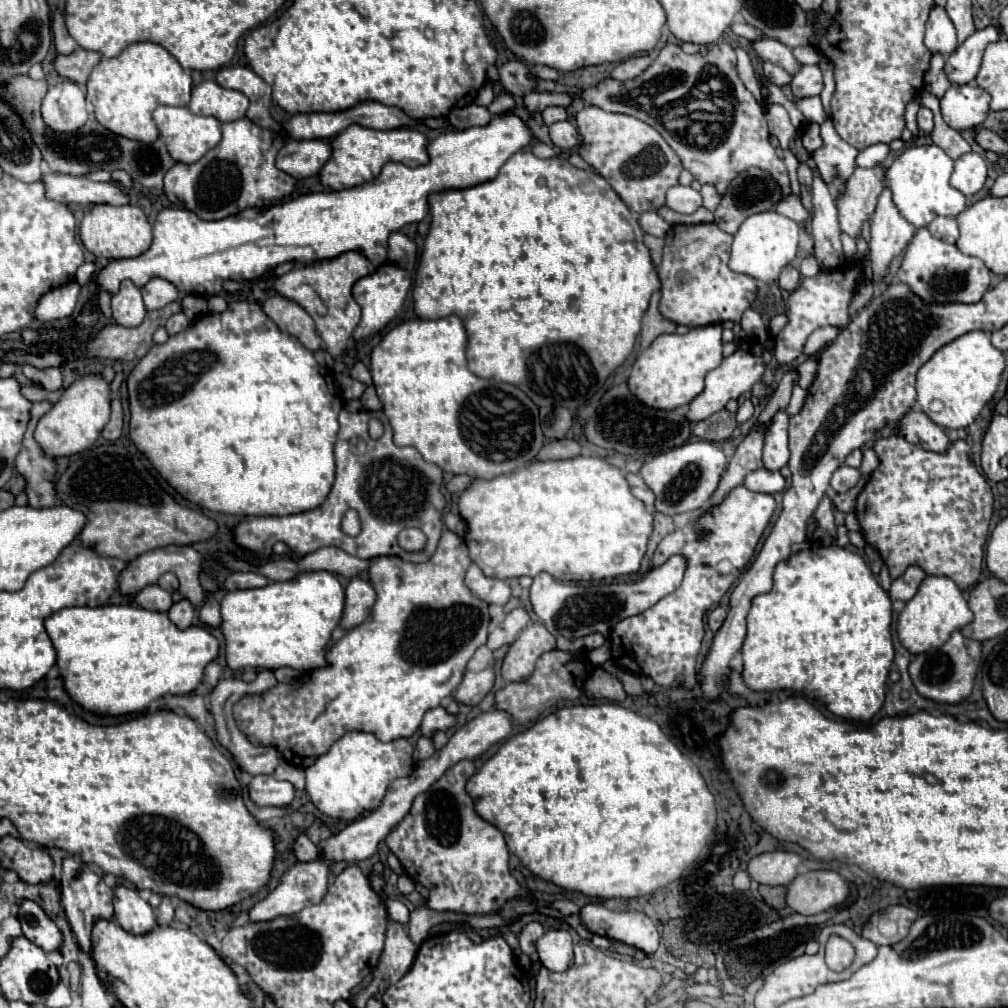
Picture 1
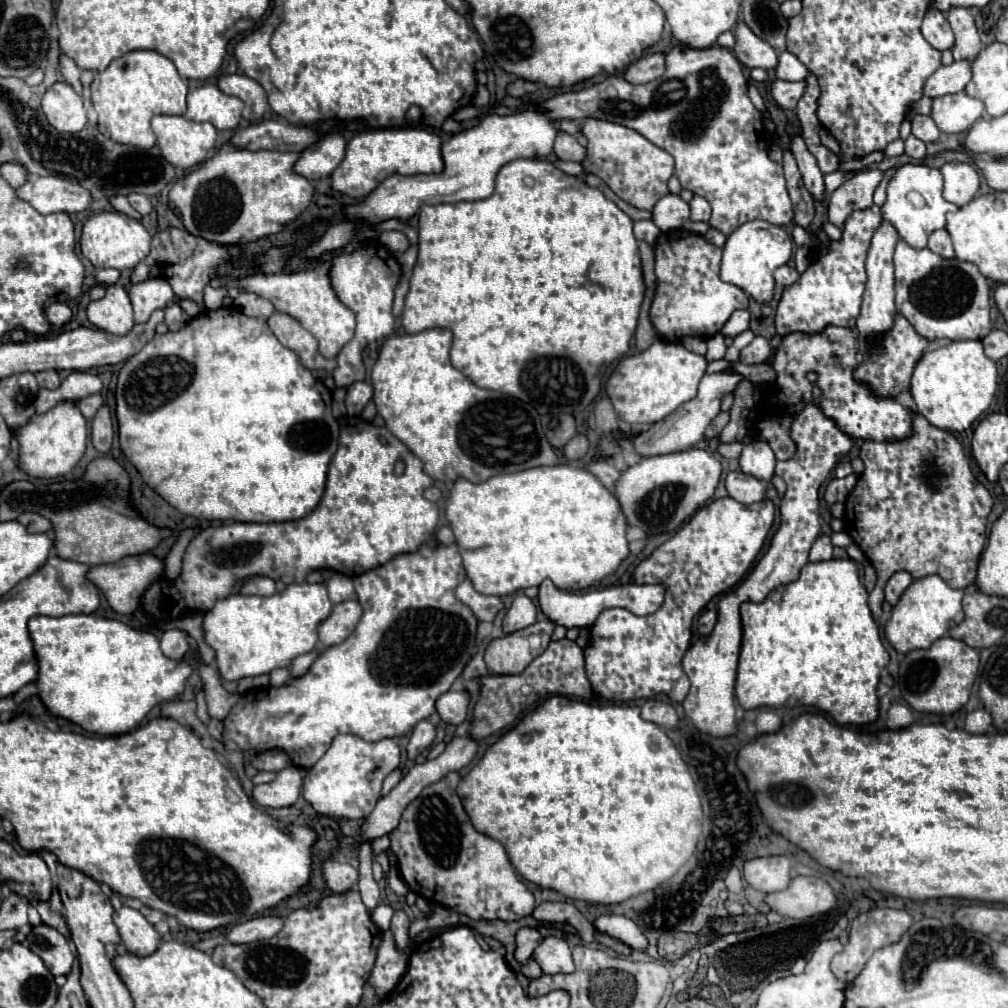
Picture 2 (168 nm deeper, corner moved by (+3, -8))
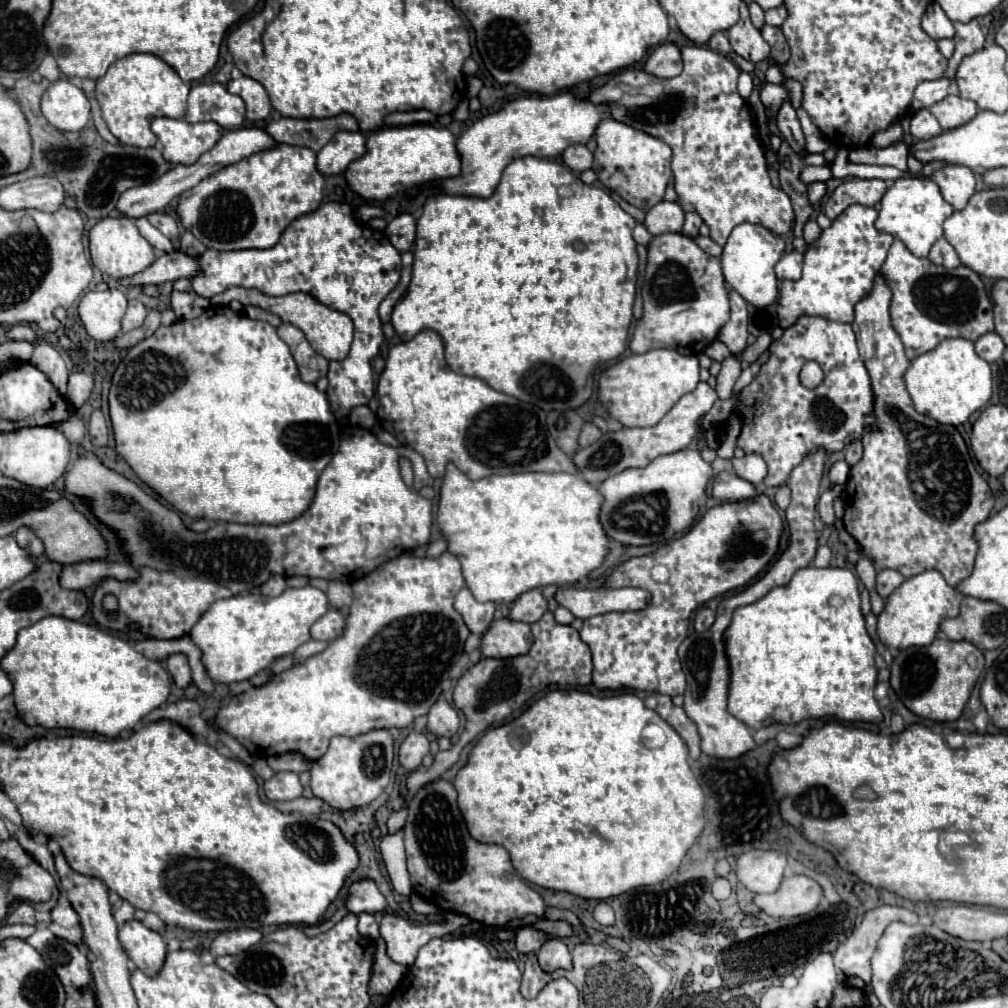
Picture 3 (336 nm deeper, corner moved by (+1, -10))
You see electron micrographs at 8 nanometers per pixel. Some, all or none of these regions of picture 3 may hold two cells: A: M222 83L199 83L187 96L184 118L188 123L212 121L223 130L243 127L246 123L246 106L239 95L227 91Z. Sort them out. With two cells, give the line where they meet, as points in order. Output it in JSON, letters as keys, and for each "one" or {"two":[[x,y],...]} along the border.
{"A":"one"}

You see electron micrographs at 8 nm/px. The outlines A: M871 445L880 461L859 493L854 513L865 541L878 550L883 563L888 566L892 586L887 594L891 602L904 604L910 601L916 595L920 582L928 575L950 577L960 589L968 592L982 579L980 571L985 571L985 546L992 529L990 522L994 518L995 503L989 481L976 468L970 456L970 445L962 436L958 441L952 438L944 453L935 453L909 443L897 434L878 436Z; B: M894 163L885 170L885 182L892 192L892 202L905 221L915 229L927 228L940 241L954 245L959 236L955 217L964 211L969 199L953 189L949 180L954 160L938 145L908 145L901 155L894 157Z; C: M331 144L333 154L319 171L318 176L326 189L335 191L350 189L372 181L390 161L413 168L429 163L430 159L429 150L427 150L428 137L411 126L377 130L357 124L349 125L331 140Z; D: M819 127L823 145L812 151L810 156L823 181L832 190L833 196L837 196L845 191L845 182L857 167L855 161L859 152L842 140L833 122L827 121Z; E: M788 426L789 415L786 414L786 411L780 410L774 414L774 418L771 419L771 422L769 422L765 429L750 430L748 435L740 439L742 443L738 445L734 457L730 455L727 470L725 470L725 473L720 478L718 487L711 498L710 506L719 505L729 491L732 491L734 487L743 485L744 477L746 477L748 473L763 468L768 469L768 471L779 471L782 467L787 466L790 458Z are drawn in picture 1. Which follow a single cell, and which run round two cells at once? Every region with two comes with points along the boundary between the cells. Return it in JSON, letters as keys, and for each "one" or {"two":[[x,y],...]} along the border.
{"A":{"two":[[926,575],[915,564],[911,564],[892,580]]},"B":{"two":[[954,217],[948,215],[936,216],[927,227]]},"C":"one","D":"one","E":{"two":[[764,429],[761,447],[761,460],[764,467]]}}

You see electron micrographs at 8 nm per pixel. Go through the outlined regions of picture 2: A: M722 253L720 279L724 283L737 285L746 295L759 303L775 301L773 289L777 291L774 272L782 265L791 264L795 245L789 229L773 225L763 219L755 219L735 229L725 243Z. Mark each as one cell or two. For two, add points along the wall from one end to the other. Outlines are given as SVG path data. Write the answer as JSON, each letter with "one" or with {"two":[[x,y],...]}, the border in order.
{"A":"one"}

